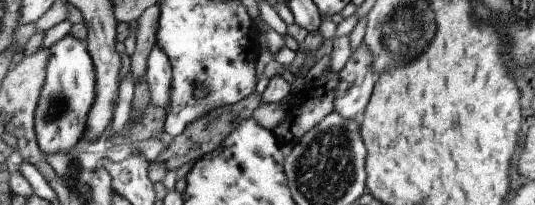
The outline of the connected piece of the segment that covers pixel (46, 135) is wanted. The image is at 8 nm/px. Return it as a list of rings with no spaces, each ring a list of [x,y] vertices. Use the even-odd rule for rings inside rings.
[[[68,33],[54,43],[50,53],[52,55],[46,69],[46,81],[40,93],[35,116],[38,144],[44,154],[71,151],[72,147],[81,143],[84,131],[87,130],[88,115],[91,115],[96,102],[98,83],[95,61],[86,40],[80,41],[76,39],[76,35]]]

